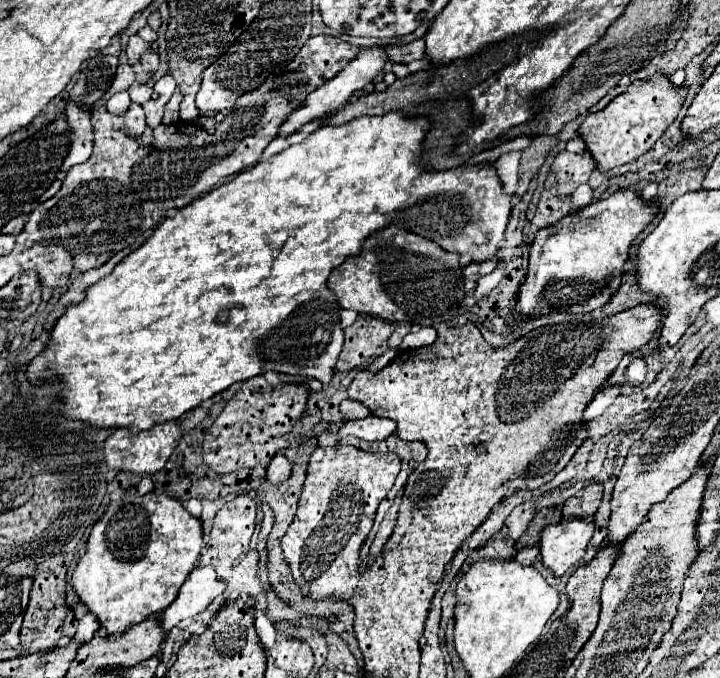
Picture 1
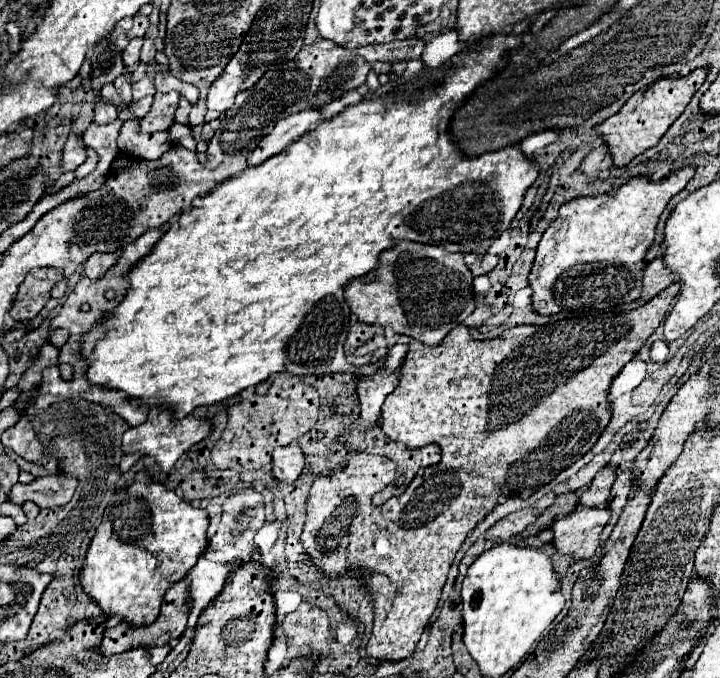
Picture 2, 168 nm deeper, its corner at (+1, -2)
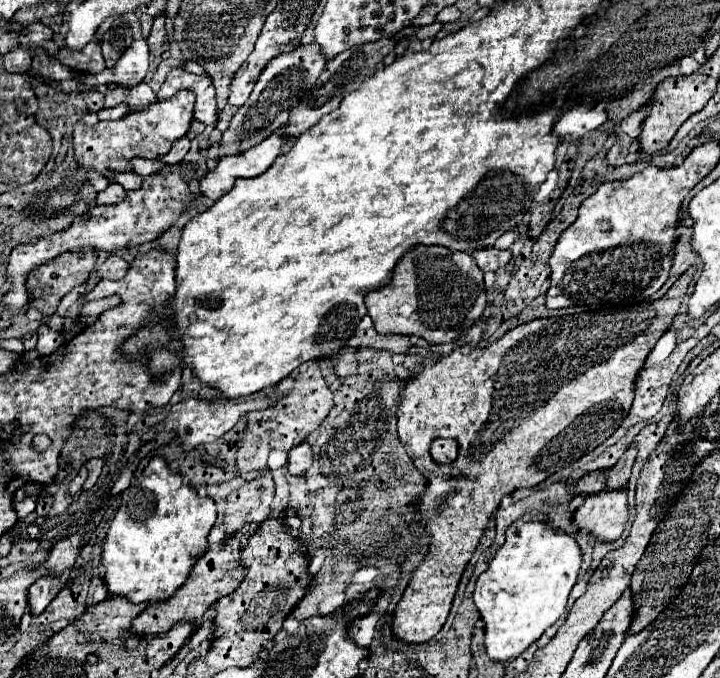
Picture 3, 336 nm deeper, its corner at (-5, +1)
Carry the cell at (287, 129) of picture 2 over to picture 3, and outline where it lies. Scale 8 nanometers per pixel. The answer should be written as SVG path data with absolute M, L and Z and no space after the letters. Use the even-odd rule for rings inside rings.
M278 129L256 147L250 147L248 151L238 155L222 157L216 169L202 177L200 193L216 201L218 197L222 197L232 189L238 177L256 177L264 173L286 147L288 147L288 137L284 135L282 129Z

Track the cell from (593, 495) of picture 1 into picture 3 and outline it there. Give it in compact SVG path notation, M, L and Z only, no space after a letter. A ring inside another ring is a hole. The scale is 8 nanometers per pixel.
M628 447L624 455L618 459L618 463L606 473L606 489L626 489L634 459L636 459L636 447Z

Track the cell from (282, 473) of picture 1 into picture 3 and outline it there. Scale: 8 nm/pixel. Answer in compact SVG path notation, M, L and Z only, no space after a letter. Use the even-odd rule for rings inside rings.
M300 443L298 447L288 451L288 463L286 469L290 471L290 475L302 475L308 467L312 465L312 451L308 443Z

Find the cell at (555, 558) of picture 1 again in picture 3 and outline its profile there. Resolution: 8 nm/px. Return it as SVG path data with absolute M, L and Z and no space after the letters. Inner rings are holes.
M600 491L600 493L592 493L592 495L588 495L584 499L584 503L574 513L574 525L580 525L582 533L592 533L602 543L616 541L622 535L626 521L628 521L626 491Z

